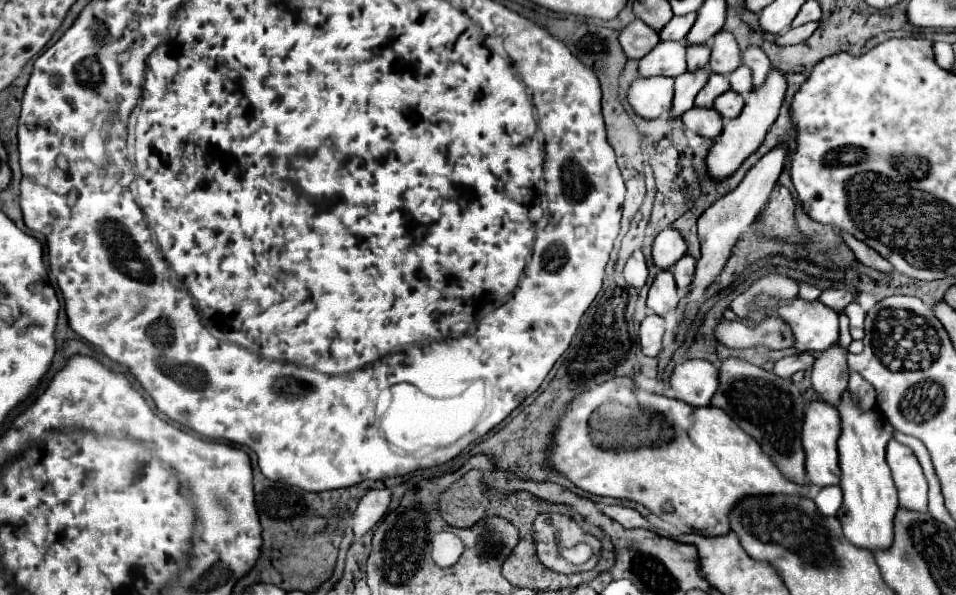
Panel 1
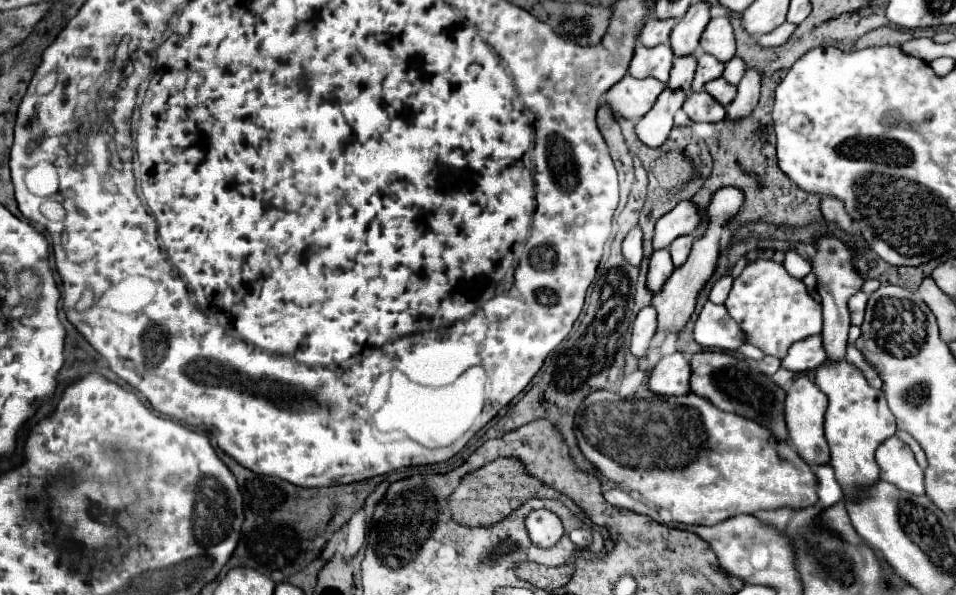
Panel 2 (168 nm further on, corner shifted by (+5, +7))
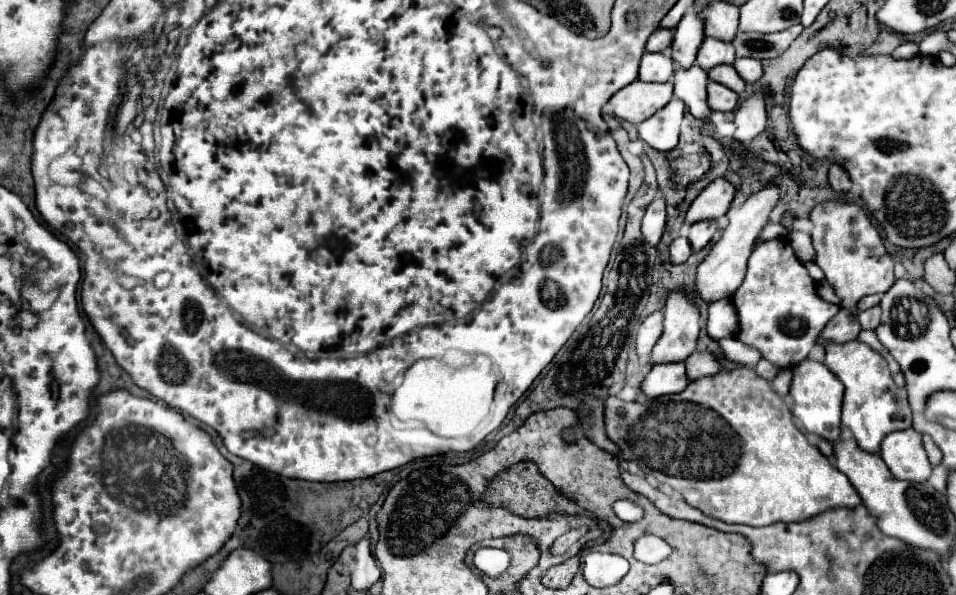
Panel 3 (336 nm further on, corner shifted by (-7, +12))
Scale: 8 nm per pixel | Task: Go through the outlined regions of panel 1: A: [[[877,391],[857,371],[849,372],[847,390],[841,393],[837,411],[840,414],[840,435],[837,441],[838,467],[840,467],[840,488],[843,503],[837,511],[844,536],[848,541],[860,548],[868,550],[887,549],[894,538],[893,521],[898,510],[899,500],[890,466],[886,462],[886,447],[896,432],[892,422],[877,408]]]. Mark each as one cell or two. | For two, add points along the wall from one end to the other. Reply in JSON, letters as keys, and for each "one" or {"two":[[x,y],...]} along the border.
{"A":{"two":[[847,390],[864,409],[875,407]]}}

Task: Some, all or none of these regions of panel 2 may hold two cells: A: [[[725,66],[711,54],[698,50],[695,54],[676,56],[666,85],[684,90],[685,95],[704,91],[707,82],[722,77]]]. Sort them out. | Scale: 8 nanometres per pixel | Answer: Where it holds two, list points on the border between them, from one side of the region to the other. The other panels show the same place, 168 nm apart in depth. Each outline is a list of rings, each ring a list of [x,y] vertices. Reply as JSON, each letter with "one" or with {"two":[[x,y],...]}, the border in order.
{"A":{"two":[[695,54],[697,62],[691,80],[691,92]]}}

